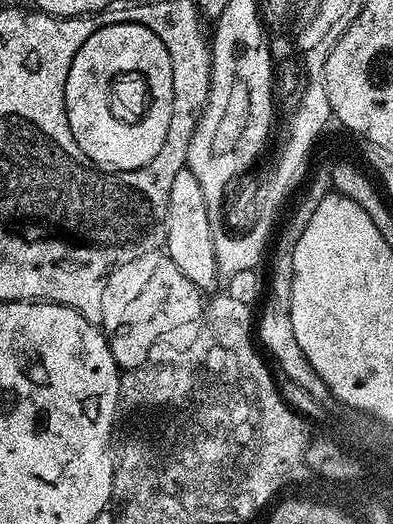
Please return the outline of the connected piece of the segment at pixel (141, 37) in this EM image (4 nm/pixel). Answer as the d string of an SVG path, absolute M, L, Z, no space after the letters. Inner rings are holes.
M133 21L102 27L100 30L94 31L84 41L75 58L72 59L64 93L68 125L72 130L72 137L76 140L77 146L84 151L84 155L90 157L97 164L103 162L104 167L109 169L111 167L134 167L134 165L146 166L163 147L164 139L168 135L168 127L171 126L172 100L174 98L172 59L168 53L168 47L162 37L153 33L148 27L136 24ZM122 74L143 75L148 84L150 103L145 115L136 124L124 124L114 117L112 111L110 111L110 86Z

